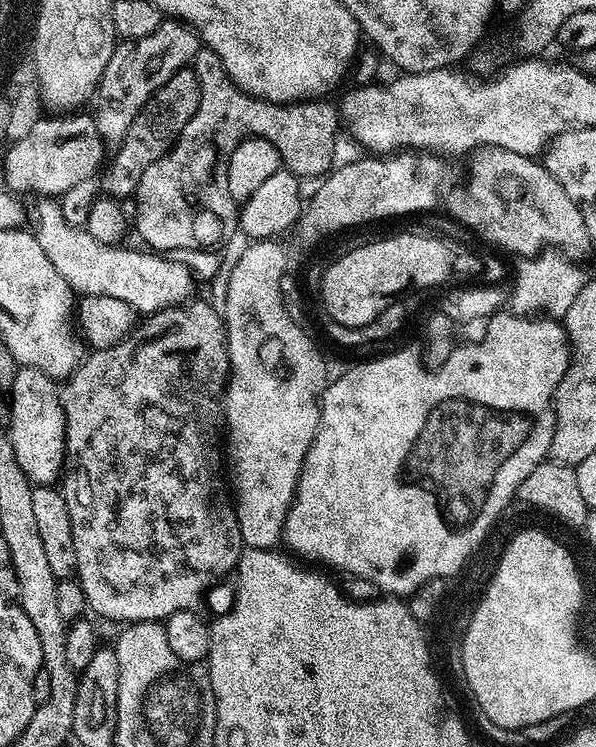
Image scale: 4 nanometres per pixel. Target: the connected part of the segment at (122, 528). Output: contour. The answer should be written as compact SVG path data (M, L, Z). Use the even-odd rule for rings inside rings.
M196 299L145 315L122 342L93 351L63 381L58 392L66 424L62 491L66 498L66 510L70 510L70 530L74 534L74 576L82 586L88 608L108 620L124 620L120 622L128 624L137 624L139 620L163 622L178 610L200 612L204 604L204 591L235 569L245 547L238 530L236 509L222 475L222 401L228 383L228 332L224 329L223 315L219 311L216 313L206 301Z

